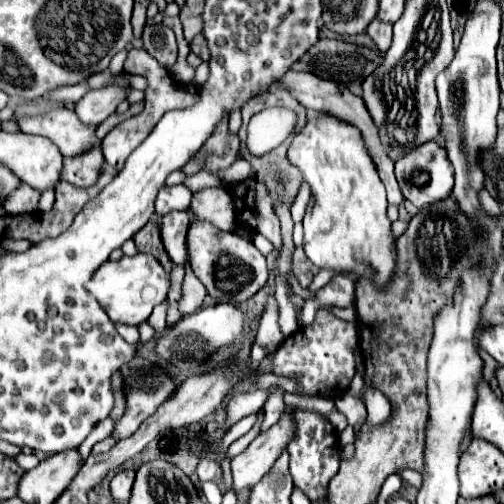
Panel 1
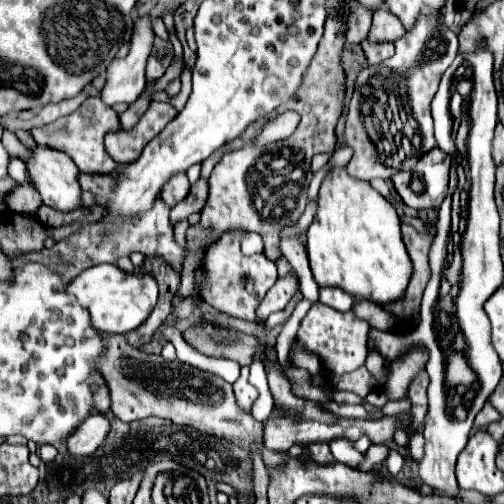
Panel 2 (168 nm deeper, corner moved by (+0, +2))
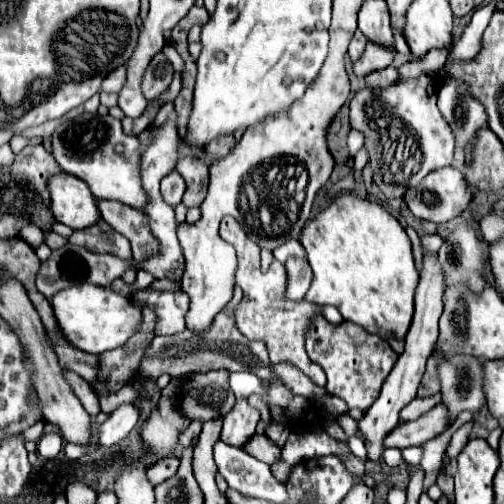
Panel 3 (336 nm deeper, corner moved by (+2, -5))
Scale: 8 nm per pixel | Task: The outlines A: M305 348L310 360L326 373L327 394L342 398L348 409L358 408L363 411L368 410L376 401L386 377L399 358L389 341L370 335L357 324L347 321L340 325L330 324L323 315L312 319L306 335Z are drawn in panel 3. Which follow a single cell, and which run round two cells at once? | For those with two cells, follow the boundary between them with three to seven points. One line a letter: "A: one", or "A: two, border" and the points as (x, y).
A: one

